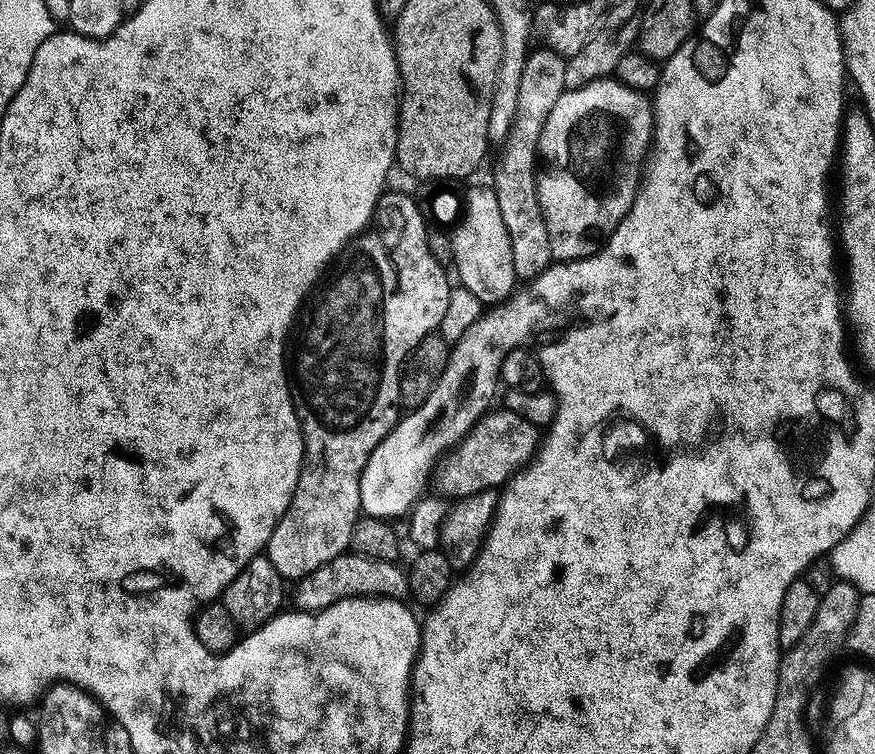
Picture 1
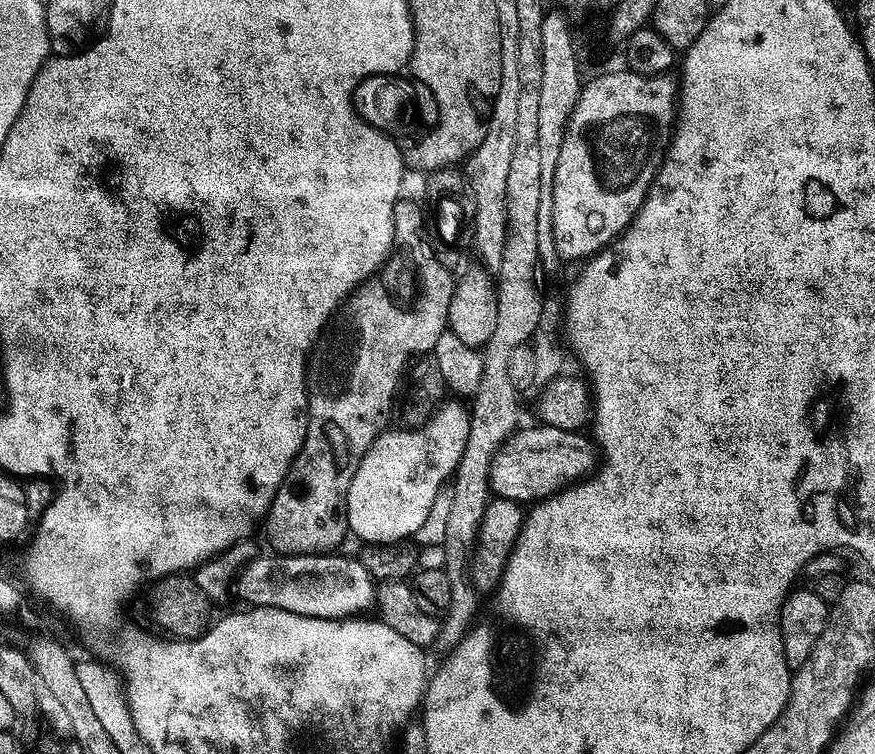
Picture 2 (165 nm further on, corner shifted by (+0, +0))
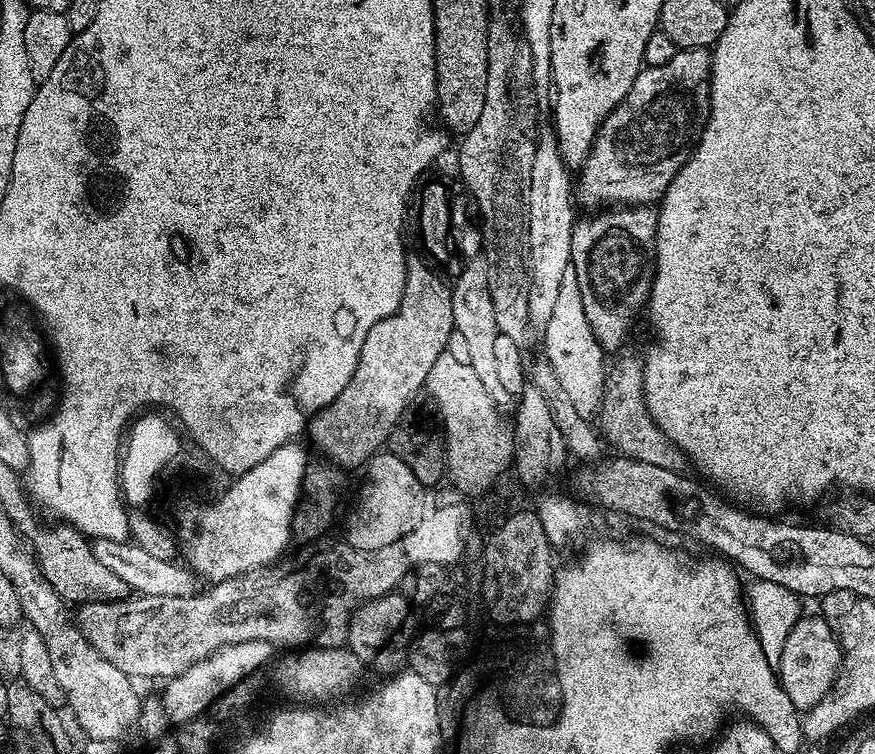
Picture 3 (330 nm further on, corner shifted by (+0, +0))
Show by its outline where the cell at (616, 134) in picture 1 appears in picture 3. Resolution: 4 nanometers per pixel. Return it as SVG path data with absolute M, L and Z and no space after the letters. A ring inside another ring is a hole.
M682 48L676 51L674 58L666 62L666 66L654 66L649 68L644 66L640 73L634 78L633 85L630 86L629 93L622 98L621 102L608 117L600 124L599 130L592 143L592 148L588 152L587 158L578 169L580 181L577 179L574 184L574 196L581 205L588 207L588 210L604 210L609 206L652 206L659 201L660 197L670 186L670 182L678 174L678 170L684 165L689 156L692 155L693 148L700 141L700 135L704 133L704 127L708 124L710 114L710 78L712 77L712 53L707 48Z

